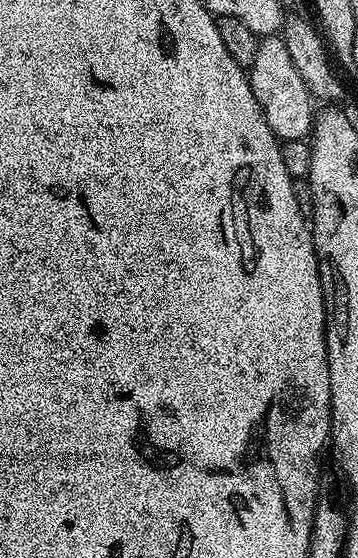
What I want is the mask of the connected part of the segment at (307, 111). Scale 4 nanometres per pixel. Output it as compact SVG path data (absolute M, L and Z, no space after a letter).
M282 36L260 40L257 55L253 55L249 76L253 95L265 115L265 123L269 123L280 142L301 141L312 136L317 105L305 87L305 79L297 75L297 67L293 67L293 59L289 59L289 51Z

